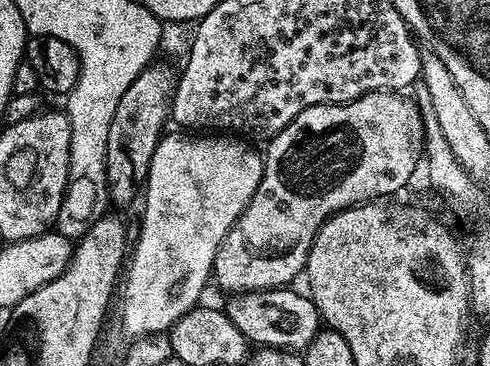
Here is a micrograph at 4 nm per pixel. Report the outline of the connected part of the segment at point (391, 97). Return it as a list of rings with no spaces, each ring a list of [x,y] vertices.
[[[378,90],[362,94],[351,102],[330,102],[329,104],[317,104],[313,108],[305,108],[287,127],[274,135],[266,143],[267,150],[263,154],[263,175],[261,182],[257,184],[257,192],[249,200],[249,204],[241,212],[241,216],[229,228],[225,240],[217,248],[215,268],[213,271],[214,285],[228,290],[228,295],[253,293],[259,290],[275,290],[279,287],[290,287],[295,277],[302,275],[307,269],[307,257],[309,248],[317,236],[317,232],[323,226],[327,218],[332,218],[337,210],[345,210],[349,206],[358,206],[361,202],[382,199],[384,196],[395,196],[399,189],[415,174],[415,150],[422,151],[425,146],[425,121],[419,115],[419,110],[407,99],[408,95],[394,90]]]

